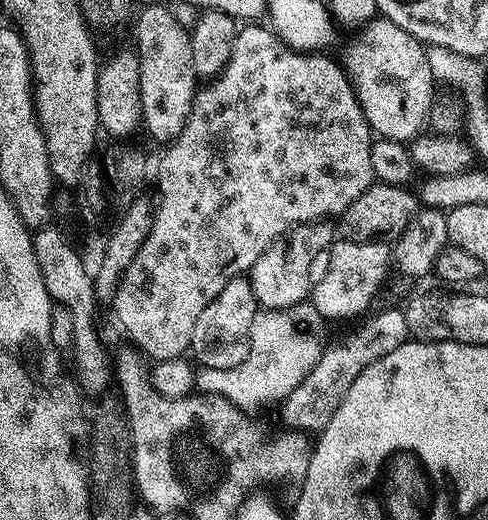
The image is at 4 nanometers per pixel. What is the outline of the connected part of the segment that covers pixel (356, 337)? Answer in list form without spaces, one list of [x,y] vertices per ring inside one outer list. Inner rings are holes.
[[[401,308],[386,309],[375,317],[367,316],[361,322],[362,329],[354,329],[347,337],[339,339],[335,345],[327,344],[323,348],[320,359],[312,371],[281,402],[280,409],[286,417],[302,417],[301,428],[306,431],[321,431],[330,424],[332,415],[340,407],[340,403],[346,400],[348,387],[354,385],[354,380],[361,377],[365,369],[369,369],[372,363],[376,363],[384,355],[393,353],[397,345],[403,344],[404,334],[407,332],[405,315]],[[366,321],[366,322],[365,322]]]

